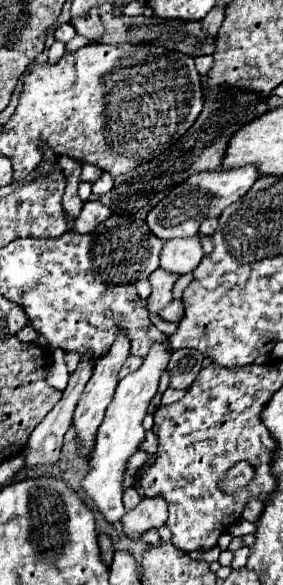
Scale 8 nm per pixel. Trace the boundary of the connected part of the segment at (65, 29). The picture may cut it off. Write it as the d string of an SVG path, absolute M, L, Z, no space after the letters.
M60 24L58 28L56 28L56 32L54 32L54 38L58 40L58 42L70 42L72 38L76 36L76 30L74 30L74 26L72 24Z

